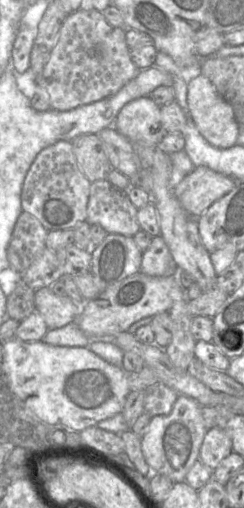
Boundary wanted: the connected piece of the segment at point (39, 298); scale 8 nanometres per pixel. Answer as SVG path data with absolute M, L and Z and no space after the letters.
M50 287L35 291L35 305L36 311L42 315L48 330L75 322L80 313L80 307L68 296L57 296Z

